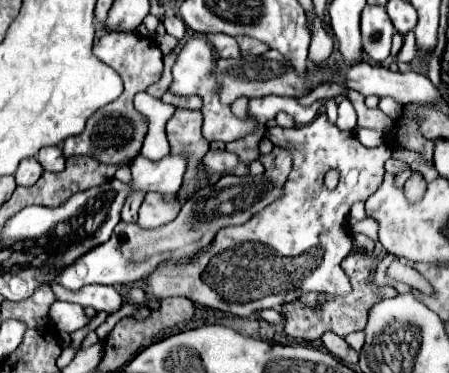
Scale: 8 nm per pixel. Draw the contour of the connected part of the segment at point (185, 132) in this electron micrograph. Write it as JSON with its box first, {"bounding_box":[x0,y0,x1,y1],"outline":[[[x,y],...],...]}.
{"bounding_box":[167,109,207,193],"outline":[[[177,109],[167,121],[167,139],[171,143],[171,153],[185,153],[189,157],[189,169],[185,171],[185,181],[179,193],[189,193],[197,185],[201,173],[201,157],[207,153],[205,139],[201,135],[201,113]]]}

